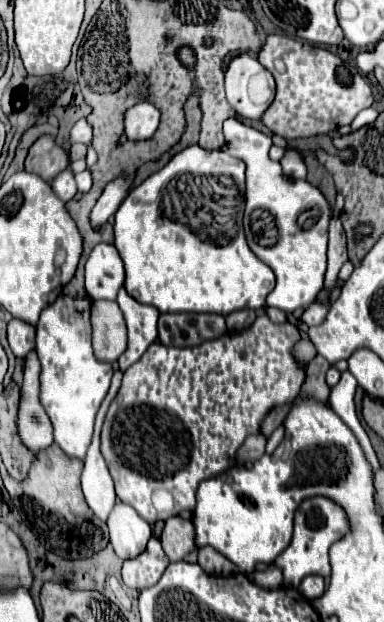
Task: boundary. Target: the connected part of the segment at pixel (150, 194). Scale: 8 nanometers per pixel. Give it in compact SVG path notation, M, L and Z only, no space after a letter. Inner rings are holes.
M189 146L183 152L175 154L165 168L151 174L143 184L133 188L115 214L115 224L113 224L115 248L119 250L121 260L125 264L125 276L127 276L125 278L125 290L127 290L127 294L141 304L155 306L159 312L213 312L213 314L227 316L235 310L243 310L243 308L261 310L265 306L265 296L275 286L275 274L247 246L247 240L243 234L243 206L245 206L245 162L243 160L233 158L233 156L225 154L223 150L205 150L201 146Z

